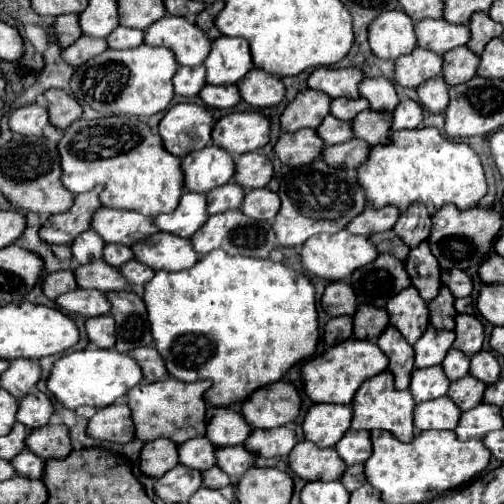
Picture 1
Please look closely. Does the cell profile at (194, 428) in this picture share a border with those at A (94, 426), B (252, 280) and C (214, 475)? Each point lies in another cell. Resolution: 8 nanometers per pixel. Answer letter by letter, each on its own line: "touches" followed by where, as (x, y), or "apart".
A: touches (131, 417)
B: touches (194, 381)
C: apart

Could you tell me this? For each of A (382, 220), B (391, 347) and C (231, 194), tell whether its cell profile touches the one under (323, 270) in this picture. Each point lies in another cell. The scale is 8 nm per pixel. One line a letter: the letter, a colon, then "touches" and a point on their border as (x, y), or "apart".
A: touches (355, 233)
B: apart
C: apart

